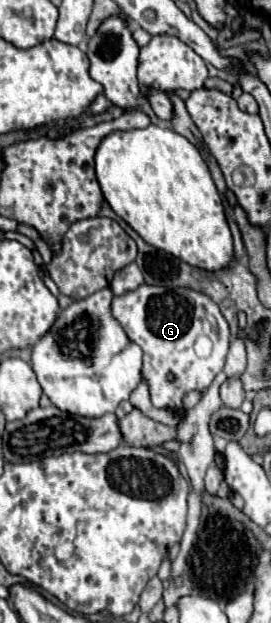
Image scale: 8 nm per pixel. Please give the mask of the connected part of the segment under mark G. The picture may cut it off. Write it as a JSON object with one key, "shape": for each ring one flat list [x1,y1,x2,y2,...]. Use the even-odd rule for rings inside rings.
{"shape":[[141,285,135,291,129,291,121,297,113,299,113,317,123,325,127,337,131,341,135,341,137,345,141,345,143,349,143,377,149,381,149,391,151,391,151,401,153,407,157,409,173,409,173,411,181,411,181,399,187,391,205,391,211,381,215,379,215,375,223,369,225,365,225,355,229,351,229,325,225,321,225,317,221,315,217,303,201,293,201,291,193,291,193,289,185,289,185,287,157,287,157,285],[167,373,173,373,175,379,169,381]]}

